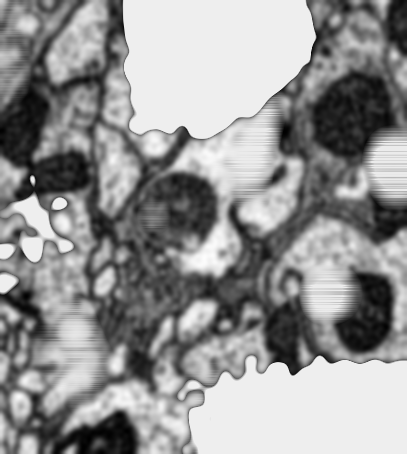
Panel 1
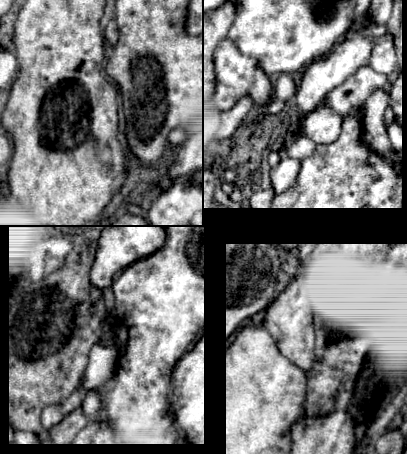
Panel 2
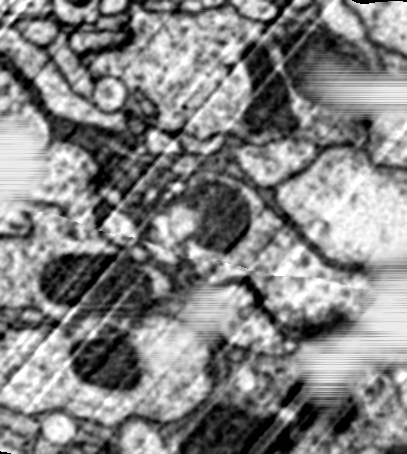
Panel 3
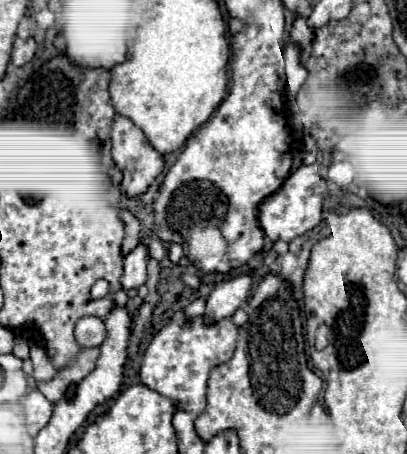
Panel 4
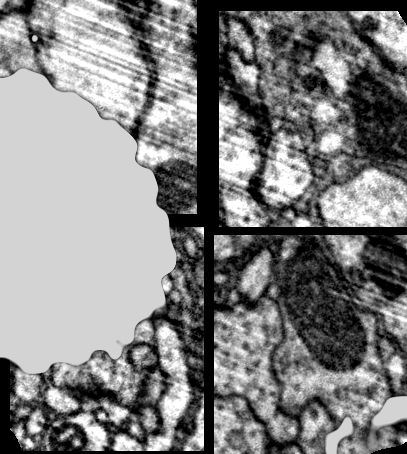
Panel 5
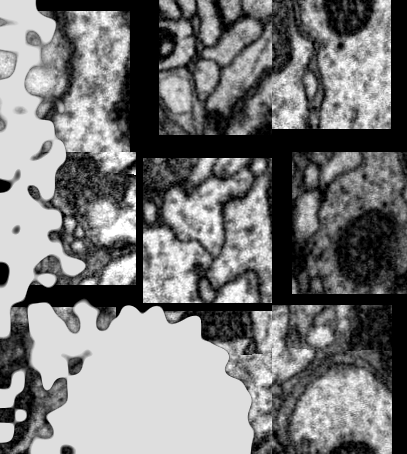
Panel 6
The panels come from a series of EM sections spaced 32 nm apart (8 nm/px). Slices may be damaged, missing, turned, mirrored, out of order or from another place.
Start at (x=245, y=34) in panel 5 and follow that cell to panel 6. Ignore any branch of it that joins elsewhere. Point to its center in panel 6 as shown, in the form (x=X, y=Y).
(x=312, y=173)

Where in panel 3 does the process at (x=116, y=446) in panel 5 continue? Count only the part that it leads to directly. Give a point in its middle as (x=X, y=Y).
(x=41, y=32)

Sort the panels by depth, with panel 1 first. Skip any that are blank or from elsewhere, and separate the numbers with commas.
1, 2, 6, 3, 4, 5

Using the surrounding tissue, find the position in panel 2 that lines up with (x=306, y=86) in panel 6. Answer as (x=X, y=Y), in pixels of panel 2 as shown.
(x=115, y=32)

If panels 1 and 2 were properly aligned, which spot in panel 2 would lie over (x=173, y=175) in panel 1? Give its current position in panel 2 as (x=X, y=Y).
(x=237, y=307)

